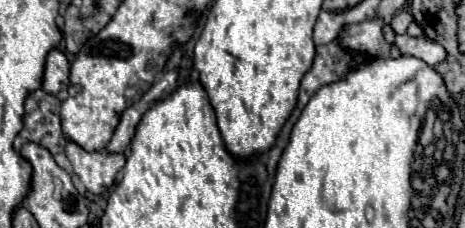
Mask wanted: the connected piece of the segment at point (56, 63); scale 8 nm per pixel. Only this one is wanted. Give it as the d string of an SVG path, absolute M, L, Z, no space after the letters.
M53 49L47 55L43 91L57 95L61 89L65 89L69 85L69 69L71 69L71 65L69 65L67 57L59 49Z

